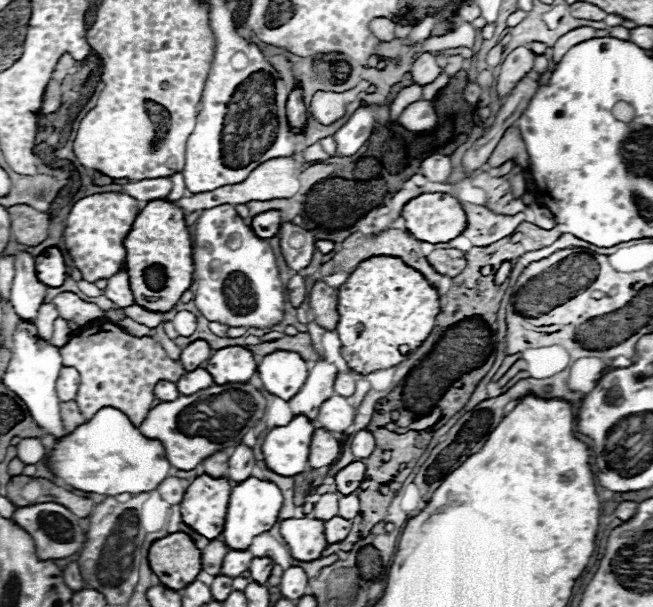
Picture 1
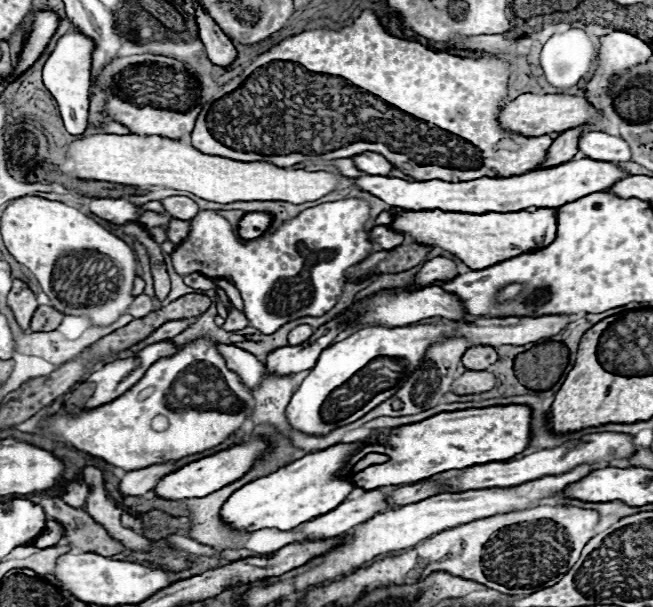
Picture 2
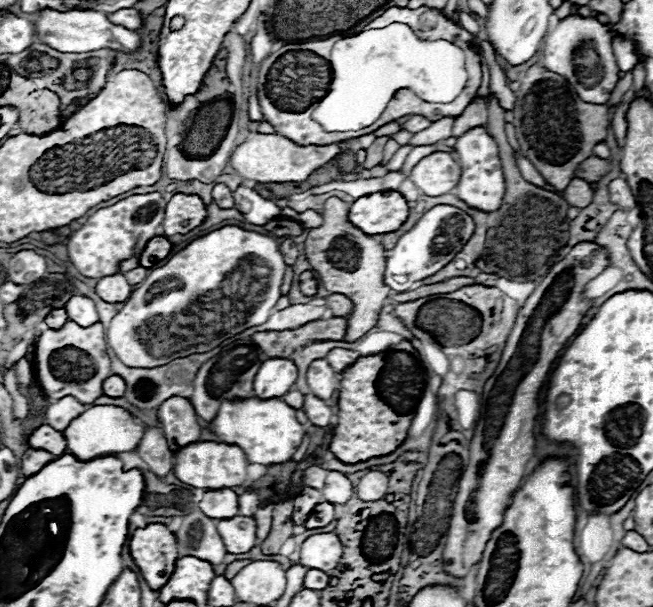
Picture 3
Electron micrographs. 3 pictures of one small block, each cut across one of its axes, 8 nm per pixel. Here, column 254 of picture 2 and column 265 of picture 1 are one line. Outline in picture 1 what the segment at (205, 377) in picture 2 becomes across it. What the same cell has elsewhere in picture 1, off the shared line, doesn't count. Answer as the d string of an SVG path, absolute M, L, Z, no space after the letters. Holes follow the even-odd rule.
M250 382L222 386L214 384L202 392L196 392L194 396L178 396L178 400L160 402L148 412L140 432L146 438L162 442L166 458L174 468L192 470L216 450L234 448L240 442L244 430L254 426L256 420L264 416L264 406L266 400Z

